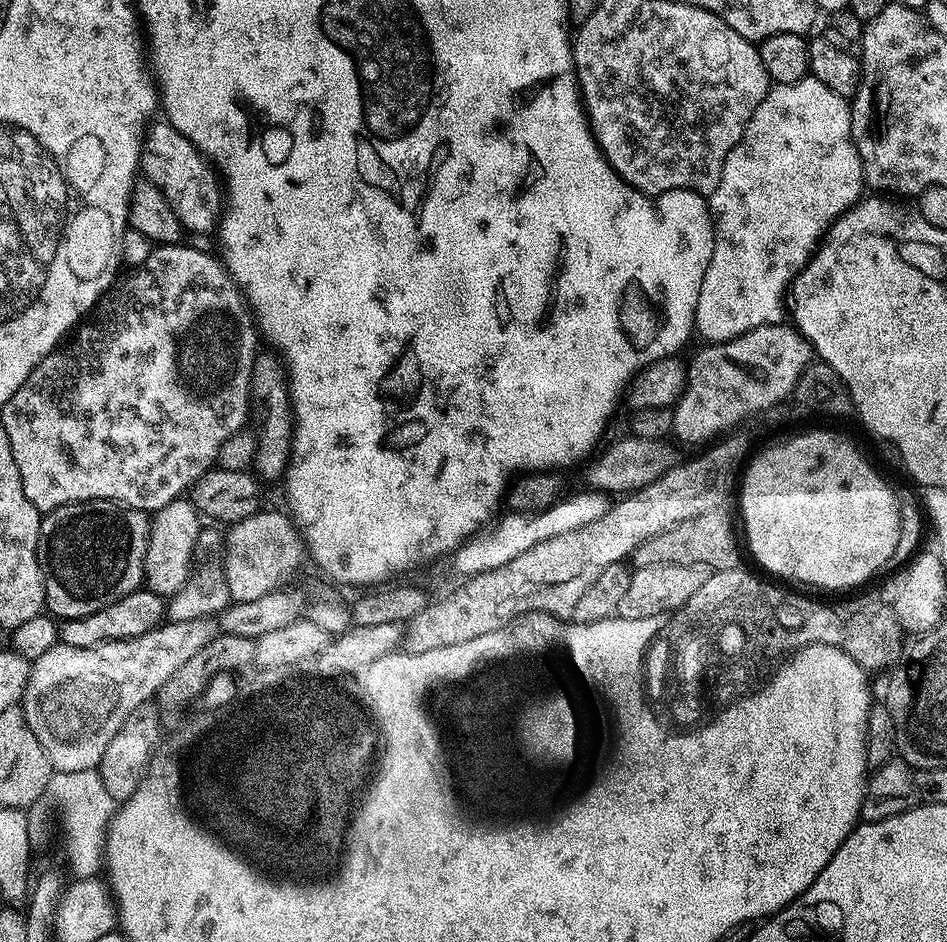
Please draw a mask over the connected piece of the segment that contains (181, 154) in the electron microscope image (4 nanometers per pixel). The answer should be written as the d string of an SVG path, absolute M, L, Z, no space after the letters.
M167 122L155 124L147 129L142 150L143 179L149 180L151 184L158 186L158 190L162 190L174 214L178 214L178 222L184 227L185 233L215 233L226 204L226 192L217 169L174 125Z

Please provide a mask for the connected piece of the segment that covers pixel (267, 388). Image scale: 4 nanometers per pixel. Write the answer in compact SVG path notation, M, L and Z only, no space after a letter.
M257 351L252 367L252 399L251 403L260 407L260 428L256 438L256 458L254 461L254 472L257 477L265 481L279 481L287 473L288 462L292 459L292 439L296 436L296 415L292 412L292 394L288 388L288 373L286 365L275 351Z

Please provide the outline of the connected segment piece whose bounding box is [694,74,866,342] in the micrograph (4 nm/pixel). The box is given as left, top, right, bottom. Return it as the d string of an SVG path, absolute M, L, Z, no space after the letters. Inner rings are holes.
M810 74L793 84L772 84L766 98L762 98L758 110L754 110L743 138L736 143L734 150L730 150L726 158L726 166L722 166L722 178L718 186L710 193L710 207L716 226L716 241L714 242L714 254L710 258L710 266L706 266L706 278L702 278L702 290L698 294L695 331L701 332L706 338L705 341L719 342L732 340L735 336L746 334L763 324L781 323L786 316L786 293L789 291L792 280L804 269L808 259L821 243L824 233L828 231L828 227L841 214L847 212L857 200L861 199L865 192L862 162L856 143L852 141L852 109L849 101L843 96L834 94L830 86L822 86L822 82L818 82Z

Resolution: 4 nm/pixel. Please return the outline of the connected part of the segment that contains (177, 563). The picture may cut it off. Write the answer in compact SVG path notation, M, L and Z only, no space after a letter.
M181 498L153 513L149 523L147 554L144 559L144 581L147 591L171 598L186 586L192 574L196 543L202 527L202 517L191 499Z

